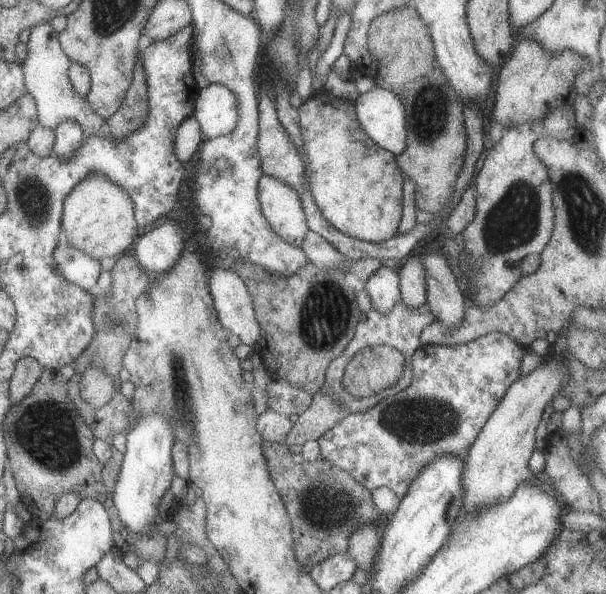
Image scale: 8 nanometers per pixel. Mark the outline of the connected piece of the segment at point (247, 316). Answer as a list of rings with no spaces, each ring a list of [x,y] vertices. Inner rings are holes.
[[[216,268],[209,278],[208,289],[221,327],[253,347],[259,341],[259,326],[252,296],[234,271]]]

